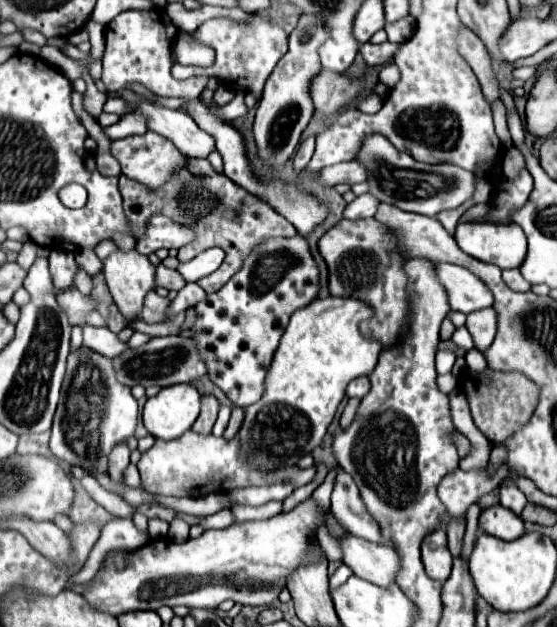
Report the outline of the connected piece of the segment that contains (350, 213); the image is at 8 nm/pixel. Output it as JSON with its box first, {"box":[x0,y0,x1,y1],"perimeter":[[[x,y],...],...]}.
{"box":[343,193,379,221],"perimeter":[[[365,193],[345,207],[343,217],[349,219],[349,221],[359,221],[359,219],[373,217],[373,211],[377,211],[377,203],[379,203],[379,199],[373,199],[373,195]]]}

